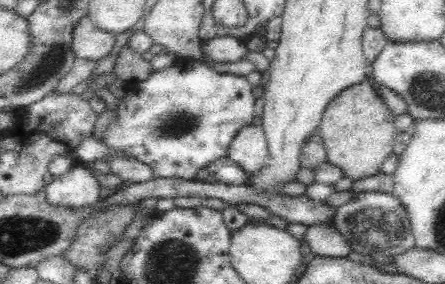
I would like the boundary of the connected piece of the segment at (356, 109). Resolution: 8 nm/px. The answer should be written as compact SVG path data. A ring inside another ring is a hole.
M366 78L349 85L330 100L318 126L328 161L340 168L345 177L355 181L379 173L379 166L392 153L397 133L394 119L387 104Z

